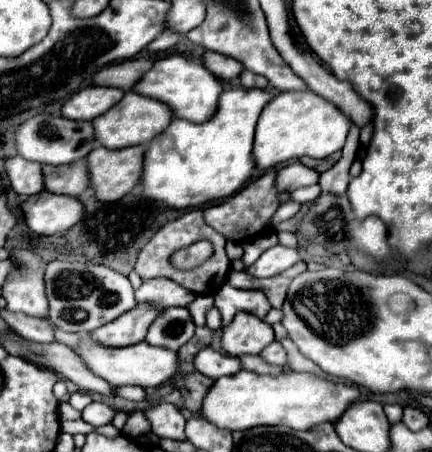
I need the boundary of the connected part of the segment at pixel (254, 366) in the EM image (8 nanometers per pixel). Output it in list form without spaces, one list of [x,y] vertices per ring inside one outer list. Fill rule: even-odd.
[[[242,355],[242,357],[238,357],[238,359],[240,359],[240,363],[242,363],[242,369],[254,371],[254,373],[272,373],[272,375],[278,375],[280,371],[286,369],[286,367],[268,365],[268,363],[264,363],[258,355]]]

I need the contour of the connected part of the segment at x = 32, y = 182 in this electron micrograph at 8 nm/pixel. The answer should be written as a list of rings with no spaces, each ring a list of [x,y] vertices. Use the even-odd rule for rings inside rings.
[[[16,155],[12,159],[6,159],[4,167],[6,167],[10,187],[18,195],[36,195],[36,193],[40,193],[44,189],[40,163],[26,161],[20,155]]]

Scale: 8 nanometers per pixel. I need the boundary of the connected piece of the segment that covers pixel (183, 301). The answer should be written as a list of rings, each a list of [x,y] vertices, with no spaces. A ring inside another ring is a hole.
[[[150,279],[144,281],[142,287],[136,291],[138,303],[154,303],[156,307],[170,307],[170,305],[188,305],[196,295],[182,289],[170,279]]]

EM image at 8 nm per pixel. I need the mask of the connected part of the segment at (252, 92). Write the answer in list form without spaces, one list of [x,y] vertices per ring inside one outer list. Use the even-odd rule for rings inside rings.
[[[234,87],[220,95],[216,115],[204,123],[190,123],[184,119],[172,119],[172,123],[156,135],[146,147],[144,163],[142,163],[142,179],[140,179],[140,195],[148,201],[166,205],[170,209],[186,209],[186,207],[200,207],[210,201],[226,199],[234,195],[256,171],[252,161],[252,141],[254,141],[254,127],[258,121],[260,111],[270,101],[272,93],[262,89],[244,89]]]

